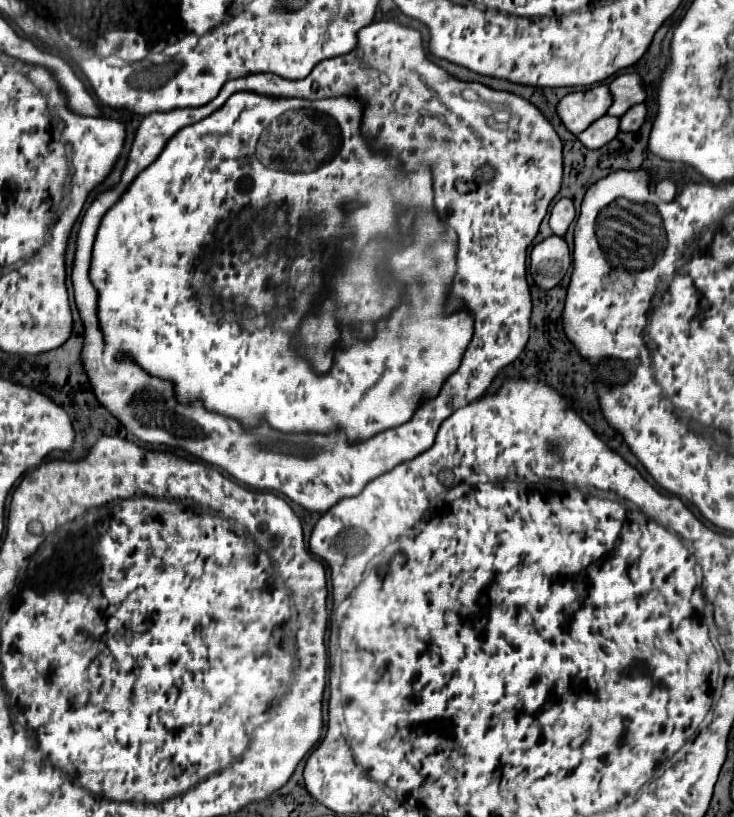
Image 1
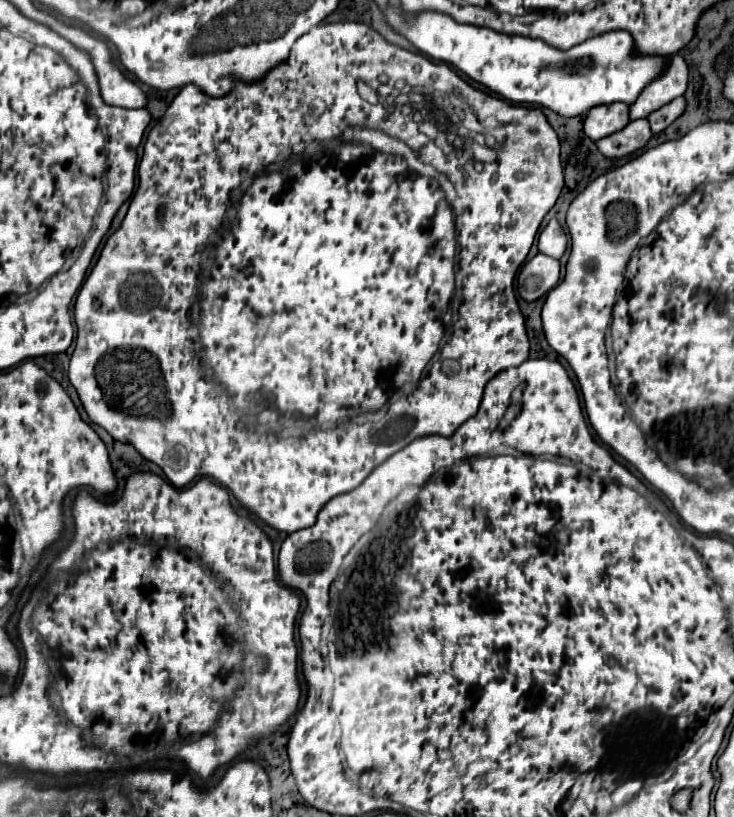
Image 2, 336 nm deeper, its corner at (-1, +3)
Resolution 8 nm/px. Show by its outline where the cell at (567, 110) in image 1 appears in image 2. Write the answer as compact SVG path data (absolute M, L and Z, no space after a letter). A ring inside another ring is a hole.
M621 102L613 104L599 104L593 106L583 120L583 132L597 142L603 136L609 136L629 124L629 106Z

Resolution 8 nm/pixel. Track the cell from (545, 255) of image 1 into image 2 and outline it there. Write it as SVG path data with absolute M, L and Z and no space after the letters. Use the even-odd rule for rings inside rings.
M547 254L533 256L517 276L517 292L523 300L533 302L547 294L559 282L559 260Z

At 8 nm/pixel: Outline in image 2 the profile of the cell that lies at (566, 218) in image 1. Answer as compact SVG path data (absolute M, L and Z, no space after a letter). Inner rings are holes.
M551 218L549 224L543 228L543 232L539 234L537 246L539 246L539 252L549 254L553 258L561 258L563 252L567 250L567 242L569 242L569 238L567 238L565 230L561 228L559 220Z

